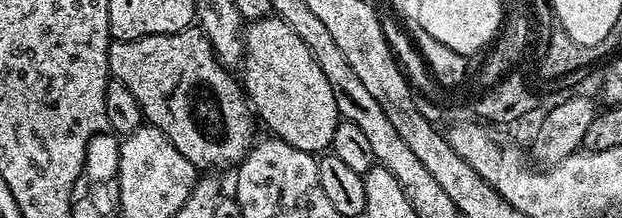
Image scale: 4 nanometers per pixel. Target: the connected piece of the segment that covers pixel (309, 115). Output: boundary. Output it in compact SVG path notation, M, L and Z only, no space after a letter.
M268 16L252 21L246 27L243 36L243 78L241 85L257 115L258 121L268 126L274 137L288 142L298 150L323 152L328 149L333 140L333 132L338 128L341 117L338 110L335 92L325 73L313 56L313 52L306 46L301 36L290 27L283 18Z

